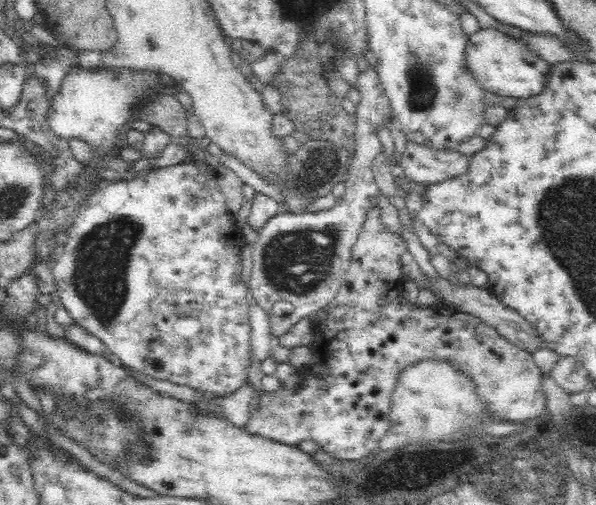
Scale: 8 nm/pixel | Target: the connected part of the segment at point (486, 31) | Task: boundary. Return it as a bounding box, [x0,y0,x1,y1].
[463,27,550,98]

